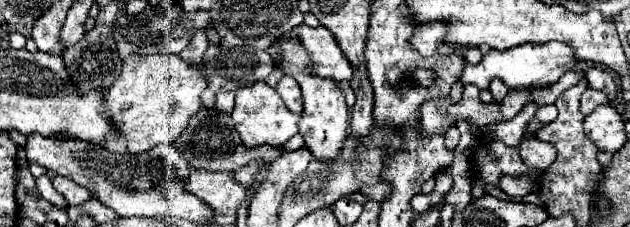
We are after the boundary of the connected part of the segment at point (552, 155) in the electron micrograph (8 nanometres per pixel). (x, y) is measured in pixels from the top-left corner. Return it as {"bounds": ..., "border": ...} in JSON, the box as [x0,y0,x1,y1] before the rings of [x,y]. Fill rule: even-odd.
{"bounds":[521,138,557,171],"border":[[[531,138],[523,140],[521,156],[529,168],[545,171],[556,160],[557,150],[552,144]]]}

